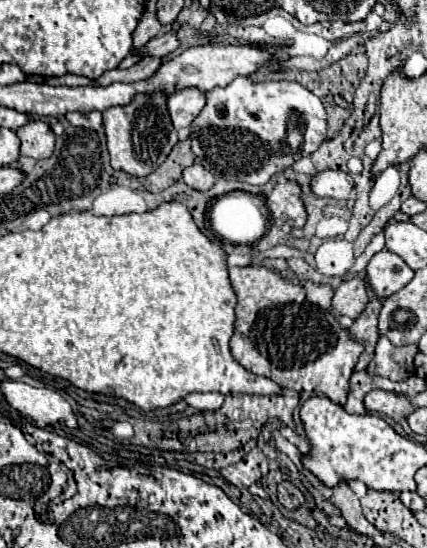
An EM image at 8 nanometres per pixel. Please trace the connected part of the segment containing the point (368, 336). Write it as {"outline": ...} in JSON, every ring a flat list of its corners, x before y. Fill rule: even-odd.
{"outline":[[372,299,366,309,360,313,360,317,352,323,352,327,348,329,350,335,358,341,364,343,366,351,364,355,360,355,360,361,356,365,356,371,362,371,368,367,370,359,374,357,374,347,378,343,378,337,380,337,380,331,378,331,378,315,380,315,380,309,382,309,382,301,380,299]]}

